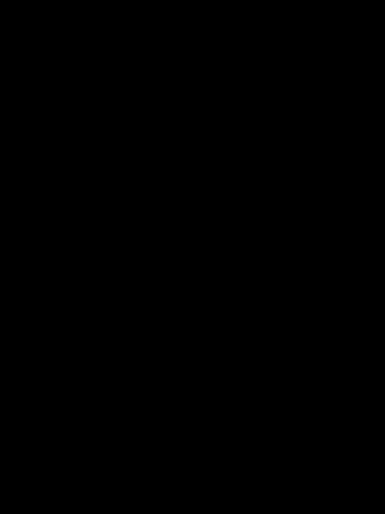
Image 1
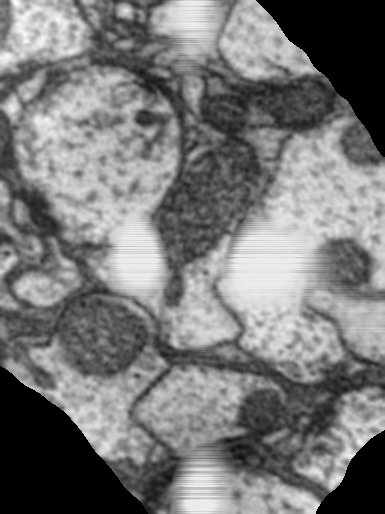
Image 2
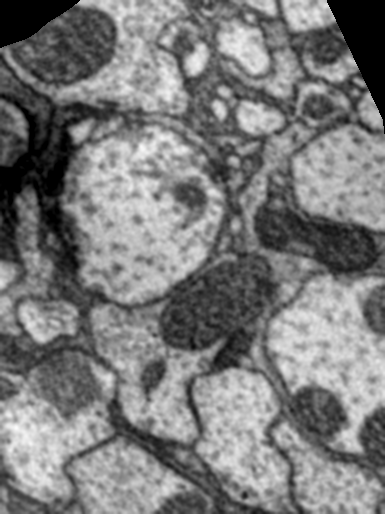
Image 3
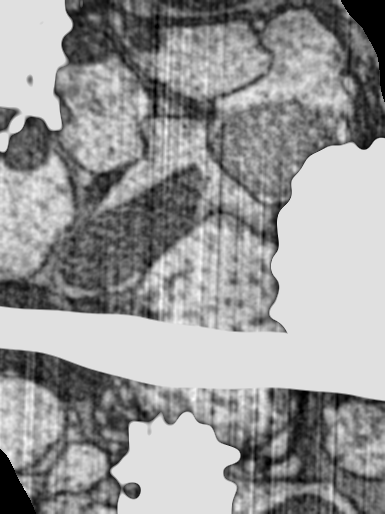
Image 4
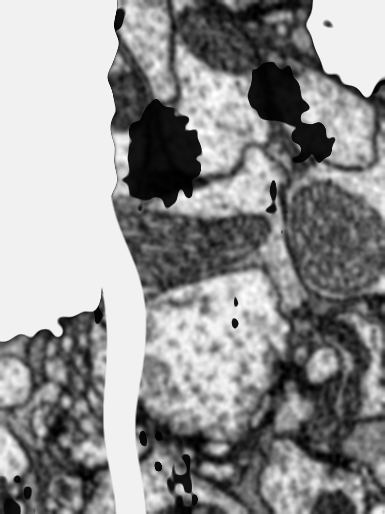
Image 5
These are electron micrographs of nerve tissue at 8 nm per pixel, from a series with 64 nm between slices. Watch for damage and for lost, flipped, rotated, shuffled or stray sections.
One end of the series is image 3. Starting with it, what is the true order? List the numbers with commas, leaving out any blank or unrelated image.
3, 2, 4, 5

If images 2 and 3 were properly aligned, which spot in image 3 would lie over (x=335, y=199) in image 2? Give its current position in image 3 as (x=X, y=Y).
(x=340, y=349)

